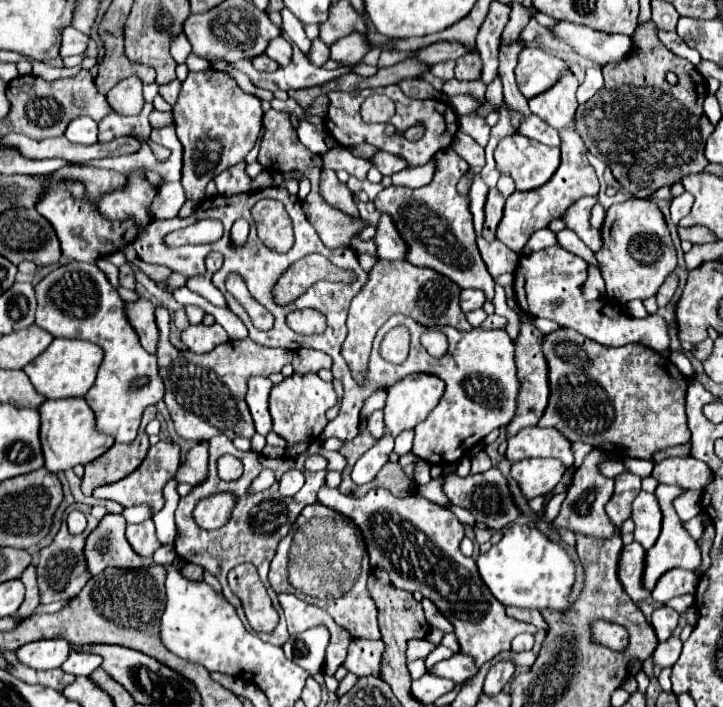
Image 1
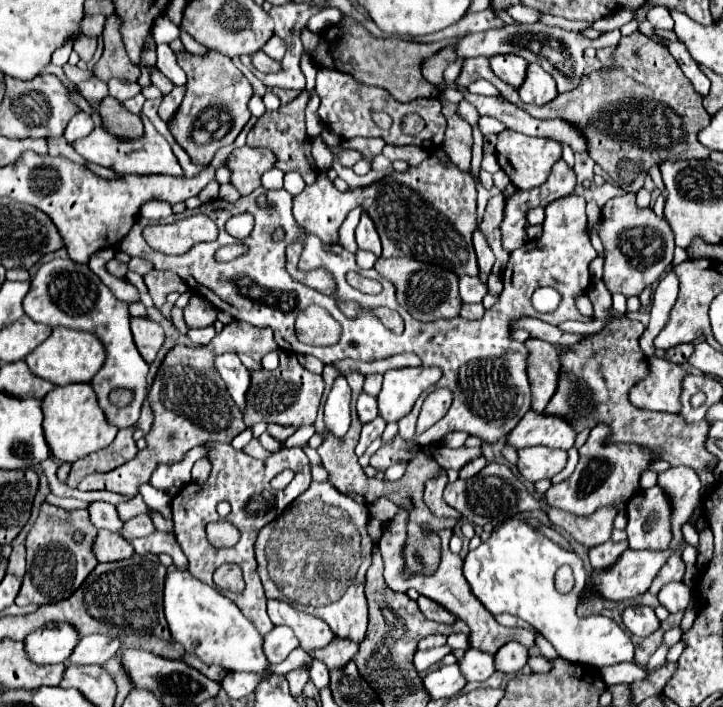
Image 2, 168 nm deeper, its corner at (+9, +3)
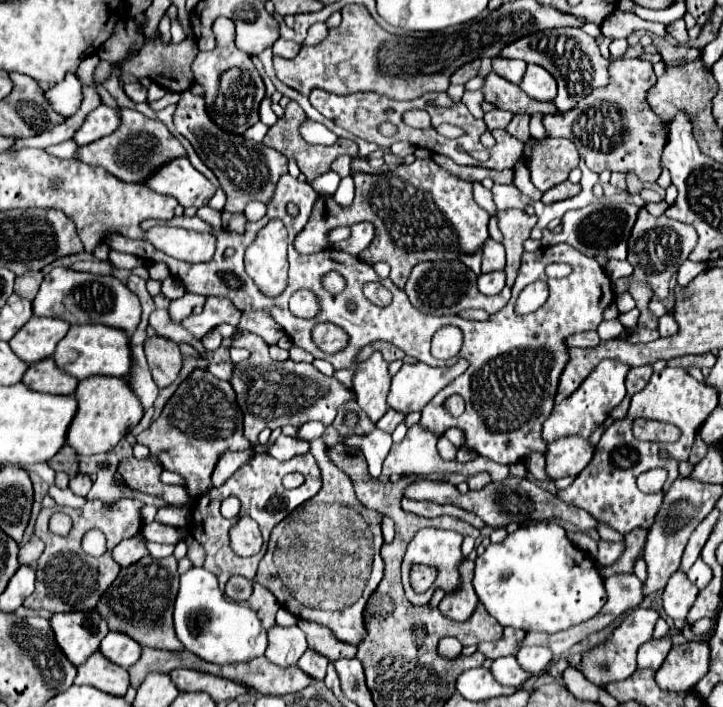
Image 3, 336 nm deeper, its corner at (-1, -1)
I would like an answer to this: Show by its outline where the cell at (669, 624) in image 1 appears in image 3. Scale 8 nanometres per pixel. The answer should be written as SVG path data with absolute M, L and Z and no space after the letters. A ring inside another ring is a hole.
M637 607L635 611L631 611L621 621L619 627L613 629L613 633L603 643L599 643L593 649L581 653L581 661L577 665L577 671L581 671L585 675L585 679L589 679L591 683L595 683L599 687L605 687L611 681L627 679L637 669L637 649L651 639L657 619L659 619L659 615L657 615L655 609ZM603 665L605 665L605 669L603 669Z

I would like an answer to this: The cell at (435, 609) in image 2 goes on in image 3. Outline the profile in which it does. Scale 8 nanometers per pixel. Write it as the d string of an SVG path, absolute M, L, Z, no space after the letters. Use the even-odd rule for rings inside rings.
M471 553L469 557L465 557L465 565L461 565L461 575L463 575L463 583L459 587L459 591L451 591L443 597L443 601L439 603L439 611L453 619L453 621L465 621L471 617L475 605L479 603L473 585L471 585L471 577L473 577L473 565L475 565L475 553Z

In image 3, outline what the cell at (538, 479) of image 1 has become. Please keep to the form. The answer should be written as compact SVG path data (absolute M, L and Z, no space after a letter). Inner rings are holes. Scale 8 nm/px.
M579 435L559 437L553 443L549 443L549 447L547 447L547 455L545 455L547 457L547 475L551 479L561 479L561 477L567 477L567 475L577 477L589 465L593 453L595 453L595 447L591 445L589 439L579 439Z

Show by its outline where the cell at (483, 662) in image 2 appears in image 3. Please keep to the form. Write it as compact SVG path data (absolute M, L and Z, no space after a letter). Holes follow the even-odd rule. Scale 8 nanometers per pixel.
M501 657L495 659L491 665L491 673L493 677L503 683L503 685L513 685L519 687L523 685L527 679L531 679L531 675L527 675L527 671L523 671L523 667L519 667L515 657Z

